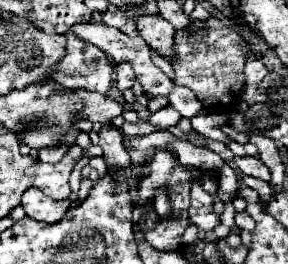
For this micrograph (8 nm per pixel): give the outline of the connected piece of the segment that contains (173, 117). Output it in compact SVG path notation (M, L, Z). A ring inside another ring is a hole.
M167 106L153 115L148 119L148 122L161 130L164 130L170 126L175 126L181 119L181 115L171 106Z

